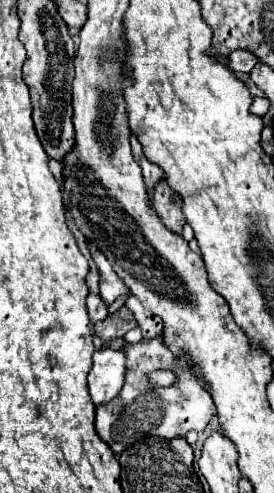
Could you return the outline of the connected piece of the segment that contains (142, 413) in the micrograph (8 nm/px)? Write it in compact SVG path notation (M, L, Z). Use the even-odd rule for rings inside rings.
M155 338L151 342L139 342L139 344L131 344L131 346L123 344L121 348L125 350L125 356L127 356L125 384L117 398L113 398L107 404L97 406L97 410L95 410L95 430L97 430L99 438L103 438L103 442L107 442L115 454L121 454L127 446L137 442L141 436L175 438L175 436L185 436L189 430L203 432L205 426L209 424L211 416L215 414L215 404L213 404L211 394L207 394L207 390L203 390L203 386L199 386L199 382L195 382L195 376L191 374L191 370L187 370L187 362L175 360L171 350L167 350L167 346L163 346L163 338ZM153 370L171 370L171 372L175 372L177 380L167 388L151 386L147 382L147 374Z

